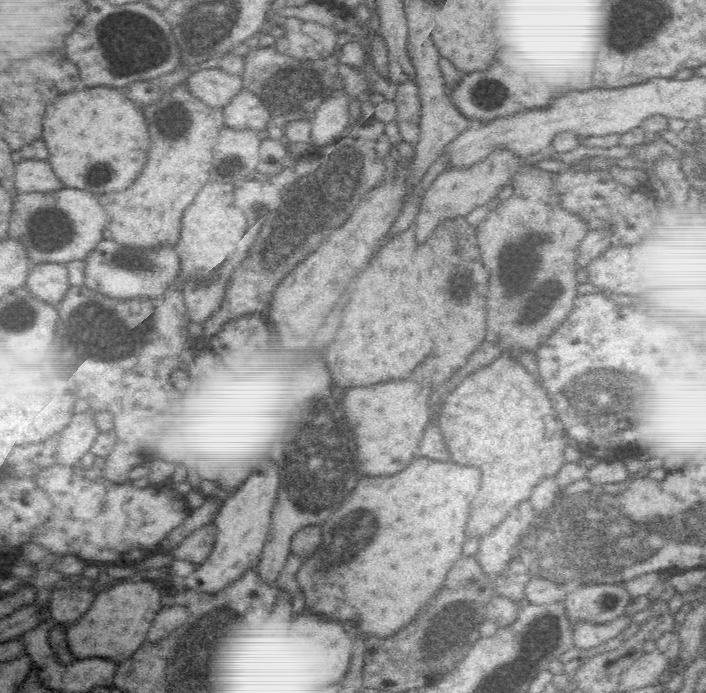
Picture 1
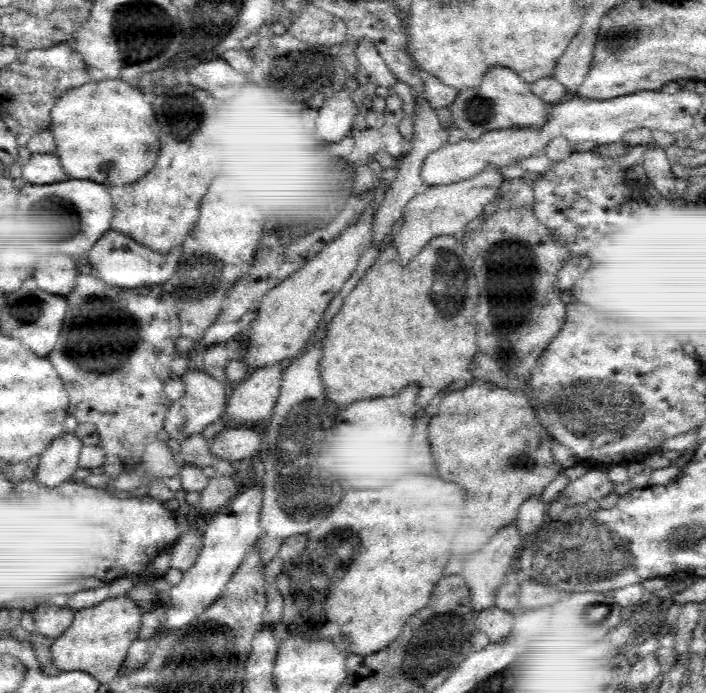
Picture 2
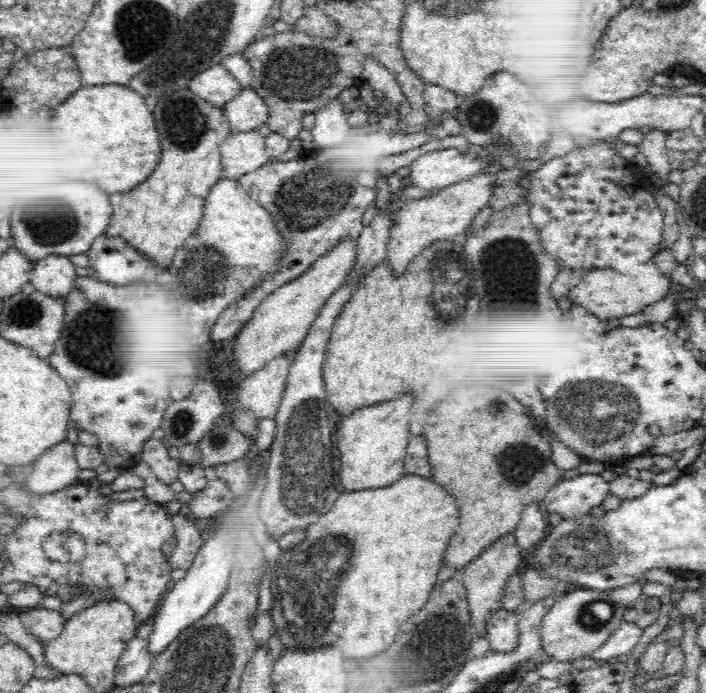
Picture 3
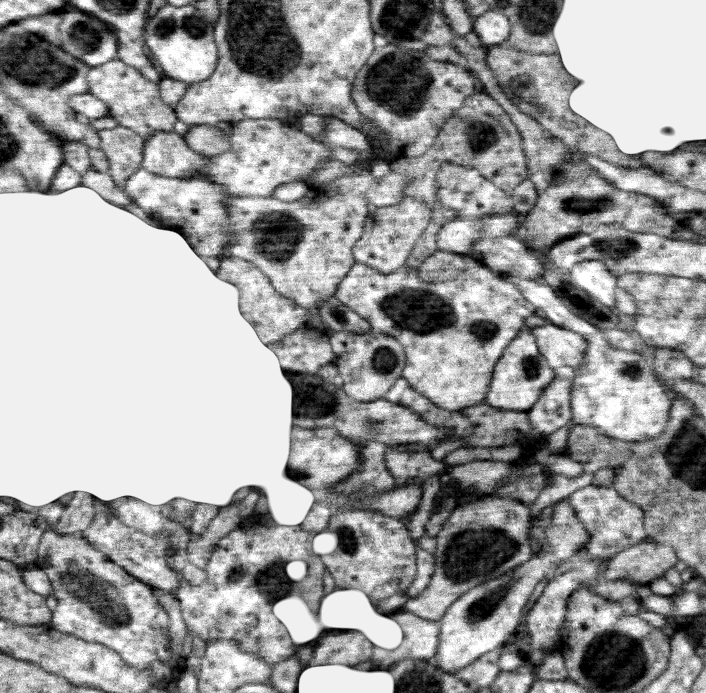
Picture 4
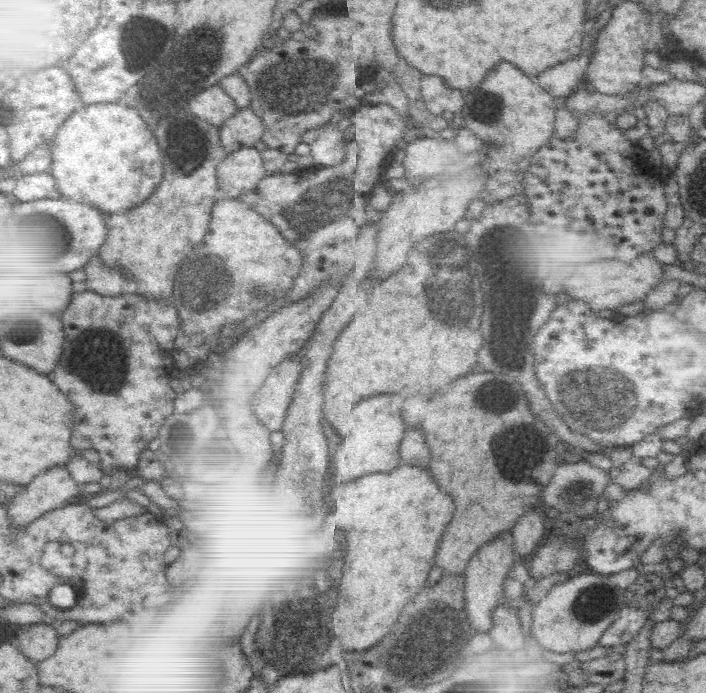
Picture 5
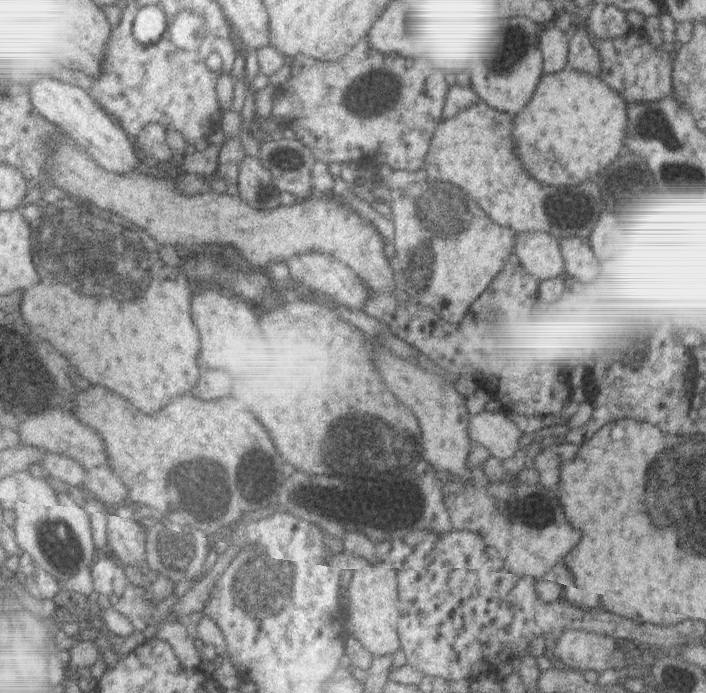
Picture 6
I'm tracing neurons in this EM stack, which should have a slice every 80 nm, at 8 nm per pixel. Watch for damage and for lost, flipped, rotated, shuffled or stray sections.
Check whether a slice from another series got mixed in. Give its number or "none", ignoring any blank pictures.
4

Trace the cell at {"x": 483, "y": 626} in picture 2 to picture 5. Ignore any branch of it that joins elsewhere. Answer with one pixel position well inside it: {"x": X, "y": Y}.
{"x": 506, "y": 632}

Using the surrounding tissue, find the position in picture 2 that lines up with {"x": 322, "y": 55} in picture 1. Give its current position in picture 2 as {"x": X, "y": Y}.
{"x": 333, "y": 44}

